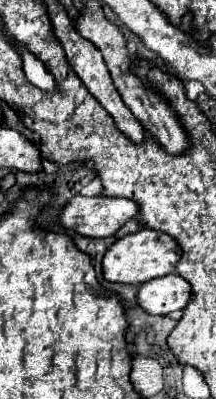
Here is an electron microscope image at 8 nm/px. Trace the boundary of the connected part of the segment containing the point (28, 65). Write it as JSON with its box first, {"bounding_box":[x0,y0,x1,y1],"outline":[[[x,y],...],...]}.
{"bounding_box":[19,48,55,90],"outline":[[[19,48],[19,52],[21,52],[21,56],[23,56],[23,70],[25,70],[27,78],[29,78],[35,86],[39,86],[39,88],[43,88],[43,90],[53,90],[53,88],[55,88],[55,80],[49,78],[49,72],[45,72],[43,64],[41,64],[37,58],[33,58],[33,56],[29,54],[29,50]]]}

